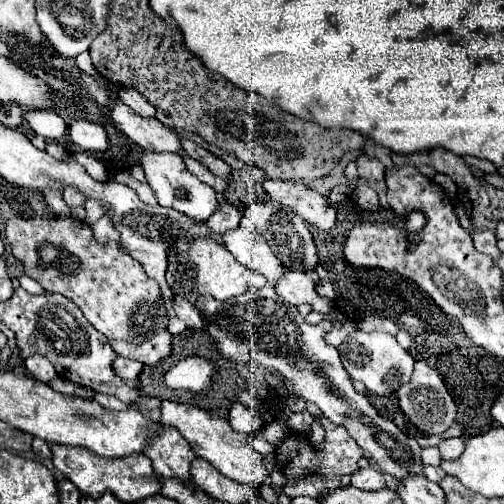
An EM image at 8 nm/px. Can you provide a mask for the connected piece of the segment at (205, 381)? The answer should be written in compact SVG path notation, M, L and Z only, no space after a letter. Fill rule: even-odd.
M205 357L187 359L179 361L175 367L171 367L165 373L165 383L169 389L201 393L211 387L211 377L215 371L217 371L215 363Z

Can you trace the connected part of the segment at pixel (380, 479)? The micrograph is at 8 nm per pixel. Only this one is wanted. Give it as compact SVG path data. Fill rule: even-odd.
M369 465L351 475L351 485L357 489L363 489L363 491L379 491L385 487L385 477L379 469Z

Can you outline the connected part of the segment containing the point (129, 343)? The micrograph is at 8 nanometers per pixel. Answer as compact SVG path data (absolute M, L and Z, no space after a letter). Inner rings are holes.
M11 217L5 227L7 241L13 255L25 265L25 273L45 287L45 291L61 293L71 299L83 315L91 321L99 333L103 333L121 357L141 361L145 365L157 365L159 361L171 355L171 333L167 331L167 315L161 301L159 285L145 275L141 265L129 257L115 241L99 245L93 239L91 229L71 217L53 217L53 219L21 219ZM43 245L55 245L61 251L67 251L79 259L79 269L69 275L63 275L57 269L37 267L39 249Z

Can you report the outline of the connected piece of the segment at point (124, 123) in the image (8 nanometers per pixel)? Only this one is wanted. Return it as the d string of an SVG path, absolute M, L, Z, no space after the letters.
M113 101L111 103L111 115L115 125L133 139L141 149L153 151L153 153L181 153L181 141L179 137L163 127L157 119L143 119L135 115L125 103Z

